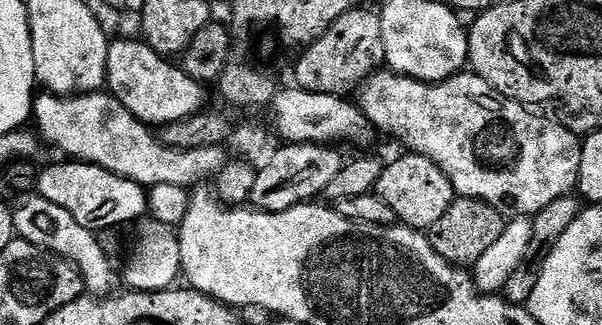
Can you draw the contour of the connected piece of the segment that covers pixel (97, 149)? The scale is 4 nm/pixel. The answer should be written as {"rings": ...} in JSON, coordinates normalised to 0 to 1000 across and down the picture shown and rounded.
{"rings":[[[174,277],[108,298],[65,289],[56,308],[53,378],[61,412],[75,437],[78,428],[86,449],[98,452],[110,474],[105,480],[171,514],[244,582],[259,569],[299,569],[316,582],[337,557],[354,554],[379,498],[369,452],[301,465],[272,446],[244,382],[231,372],[191,292]]]}

